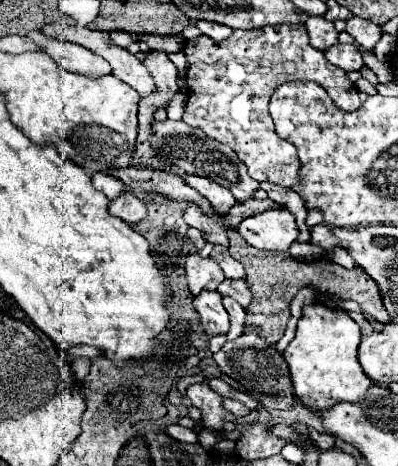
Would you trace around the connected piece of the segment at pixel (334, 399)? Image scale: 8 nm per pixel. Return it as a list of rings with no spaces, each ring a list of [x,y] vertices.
[[[305,304],[303,306],[303,316],[297,324],[297,334],[289,342],[289,346],[283,352],[283,358],[289,364],[291,370],[291,380],[295,388],[295,396],[309,408],[309,410],[327,410],[339,402],[359,402],[365,398],[371,380],[363,372],[363,368],[357,362],[357,346],[361,340],[361,332],[357,322],[345,312],[337,308],[327,308],[325,304]]]

